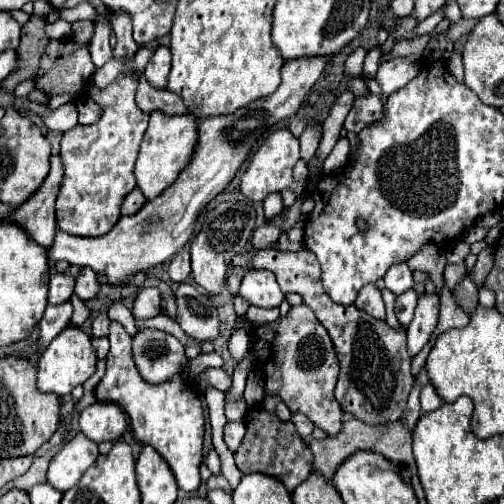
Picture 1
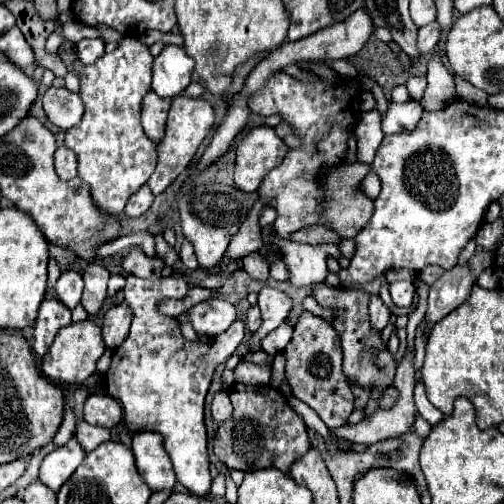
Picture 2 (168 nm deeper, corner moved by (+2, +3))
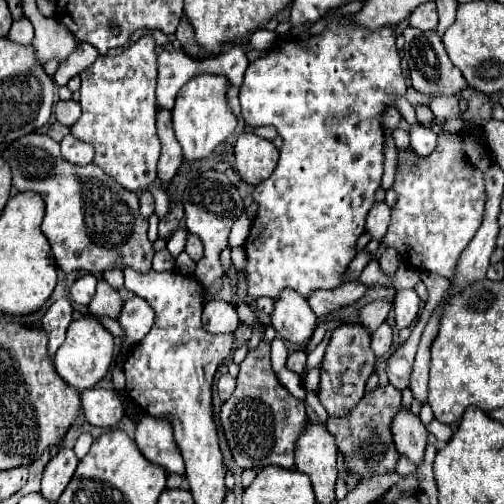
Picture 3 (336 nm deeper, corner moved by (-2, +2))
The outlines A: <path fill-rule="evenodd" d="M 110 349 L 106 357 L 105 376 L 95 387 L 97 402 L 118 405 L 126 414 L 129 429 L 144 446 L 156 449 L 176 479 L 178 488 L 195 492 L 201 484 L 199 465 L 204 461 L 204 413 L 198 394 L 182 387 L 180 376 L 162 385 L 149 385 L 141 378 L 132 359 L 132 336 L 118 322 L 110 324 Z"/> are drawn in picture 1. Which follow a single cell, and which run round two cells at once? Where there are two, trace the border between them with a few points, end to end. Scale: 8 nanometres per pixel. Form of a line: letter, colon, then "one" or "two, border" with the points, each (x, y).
A: one

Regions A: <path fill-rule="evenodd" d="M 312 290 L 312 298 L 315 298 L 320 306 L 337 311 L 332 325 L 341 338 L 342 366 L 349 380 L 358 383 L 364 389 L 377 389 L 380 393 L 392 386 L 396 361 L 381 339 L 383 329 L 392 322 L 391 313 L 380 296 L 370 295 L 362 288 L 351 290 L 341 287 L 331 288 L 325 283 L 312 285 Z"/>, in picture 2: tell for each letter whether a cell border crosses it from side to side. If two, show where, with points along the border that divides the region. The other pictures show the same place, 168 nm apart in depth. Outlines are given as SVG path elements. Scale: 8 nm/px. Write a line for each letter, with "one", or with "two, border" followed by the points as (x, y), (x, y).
A: two, border (370, 295), (367, 306), (369, 323), (376, 332), (380, 333)

